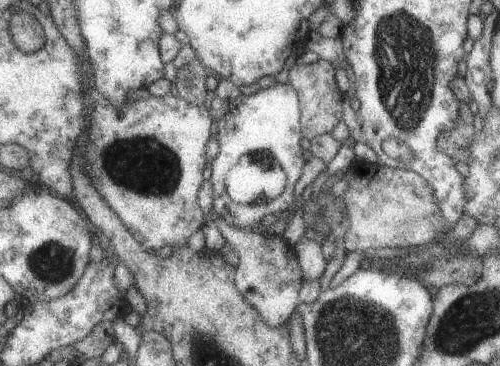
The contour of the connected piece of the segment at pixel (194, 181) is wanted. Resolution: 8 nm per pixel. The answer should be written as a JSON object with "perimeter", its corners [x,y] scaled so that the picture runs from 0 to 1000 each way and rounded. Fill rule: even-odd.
{"perimeter":[[[348,251],[326,265],[304,260],[296,270],[250,287],[230,287],[212,265],[196,260],[192,276],[186,344],[172,393],[170,451],[192,511],[290,680],[314,689],[328,672],[352,680],[372,672],[376,656],[408,617],[414,596],[396,557],[396,530],[412,492],[412,448],[422,443],[412,421],[428,339],[420,301],[412,290],[380,284]]]}

